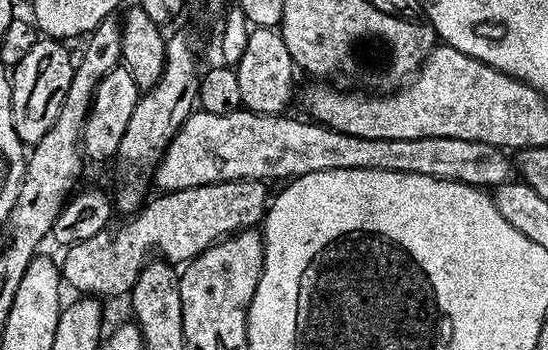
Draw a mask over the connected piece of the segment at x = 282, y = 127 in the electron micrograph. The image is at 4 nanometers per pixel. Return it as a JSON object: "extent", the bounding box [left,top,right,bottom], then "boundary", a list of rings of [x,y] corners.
{"extent":[151,108,515,191],"boundary":[[[240,108],[227,115],[211,115],[195,111],[179,127],[175,139],[165,148],[165,153],[151,173],[151,181],[161,191],[199,187],[220,181],[265,181],[269,177],[292,179],[315,171],[339,171],[340,169],[374,169],[375,171],[395,171],[411,175],[427,175],[444,181],[454,181],[478,187],[496,187],[510,180],[515,173],[515,165],[510,154],[497,145],[479,143],[475,139],[447,139],[428,137],[427,139],[363,139],[355,135],[340,133],[312,120],[300,121],[290,115],[276,113],[253,113]]]}

